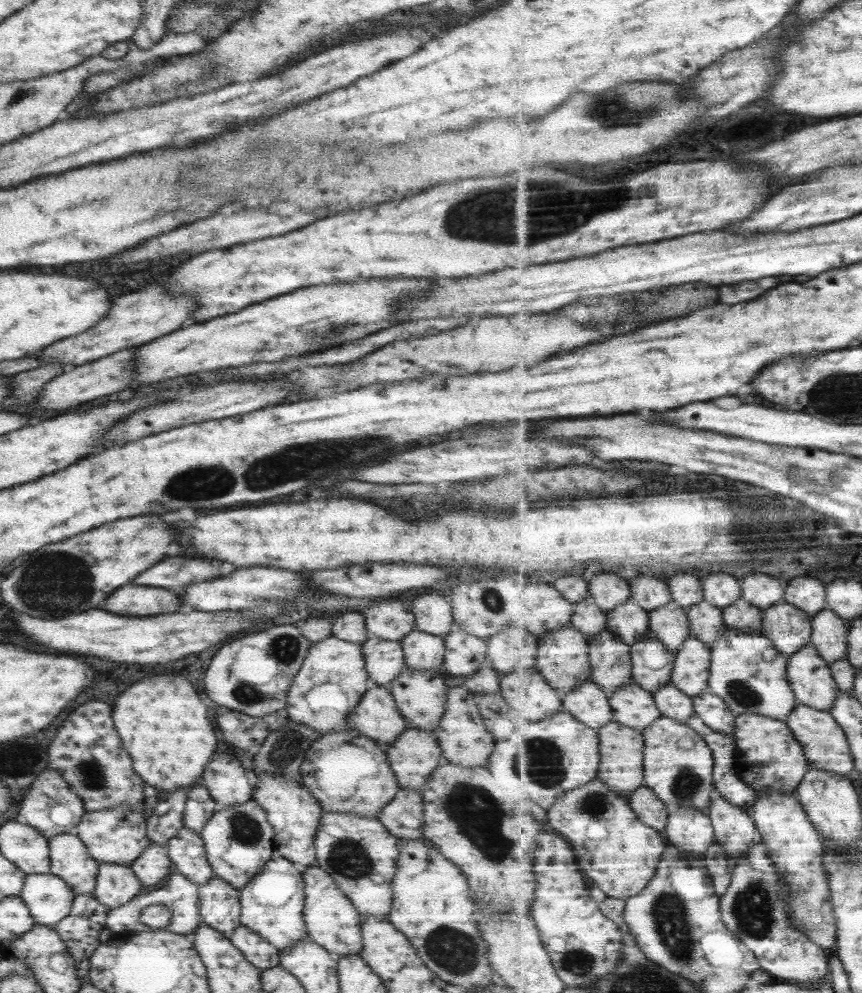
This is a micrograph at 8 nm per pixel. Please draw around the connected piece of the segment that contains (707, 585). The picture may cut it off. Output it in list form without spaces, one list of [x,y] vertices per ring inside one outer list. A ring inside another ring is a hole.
[[[709,573],[704,578],[705,599],[718,608],[726,609],[744,595],[742,580],[729,573]]]

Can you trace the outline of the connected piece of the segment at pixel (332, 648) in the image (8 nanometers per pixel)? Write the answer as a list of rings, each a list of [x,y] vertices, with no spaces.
[[[334,635],[322,639],[318,644],[313,643],[309,648],[302,666],[296,673],[296,678],[293,679],[293,683],[289,688],[289,696],[286,699],[287,718],[292,722],[303,722],[307,724],[306,720],[297,720],[298,716],[306,716],[308,720],[312,720],[312,710],[308,708],[308,702],[306,698],[300,698],[300,694],[312,690],[314,686],[318,684],[324,684],[324,682],[334,682],[334,684],[340,684],[342,692],[348,696],[350,700],[350,710],[354,708],[362,698],[362,695],[369,689],[370,678],[367,670],[365,669],[365,660],[362,650],[362,645],[354,642],[346,642],[340,638],[336,638]]]

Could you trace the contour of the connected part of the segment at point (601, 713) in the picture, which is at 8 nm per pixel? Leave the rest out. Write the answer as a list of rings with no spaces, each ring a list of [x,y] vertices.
[[[594,680],[564,696],[564,710],[598,731],[614,721],[611,695]]]

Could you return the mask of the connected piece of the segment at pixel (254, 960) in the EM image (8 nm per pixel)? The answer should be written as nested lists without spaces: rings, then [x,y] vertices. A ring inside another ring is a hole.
[[[245,926],[236,928],[229,940],[242,952],[250,964],[261,971],[274,968],[279,964],[280,951]]]

